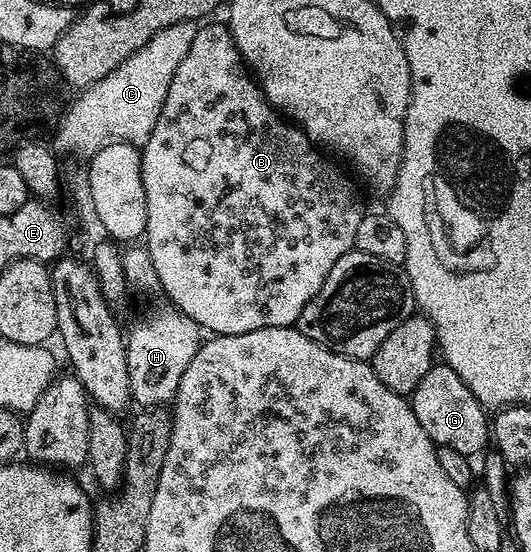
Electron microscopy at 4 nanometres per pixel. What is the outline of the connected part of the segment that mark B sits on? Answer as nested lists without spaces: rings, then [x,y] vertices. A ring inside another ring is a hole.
[[[205,21],[197,29],[194,41],[190,43],[190,52],[186,52],[182,64],[178,64],[178,72],[174,72],[174,80],[170,80],[170,92],[166,92],[166,100],[162,104],[162,112],[158,112],[154,132],[150,132],[146,144],[140,150],[142,188],[146,188],[143,241],[150,252],[150,260],[154,260],[154,272],[160,281],[160,290],[168,297],[165,299],[198,323],[201,331],[215,336],[254,332],[275,326],[295,327],[302,308],[318,292],[318,288],[322,288],[322,280],[326,280],[330,268],[334,268],[336,261],[355,247],[358,224],[362,224],[366,210],[360,207],[360,198],[351,180],[330,159],[319,154],[321,151],[317,143],[299,126],[281,116],[264,99],[264,93],[241,58],[227,25],[223,21],[212,21]]]

